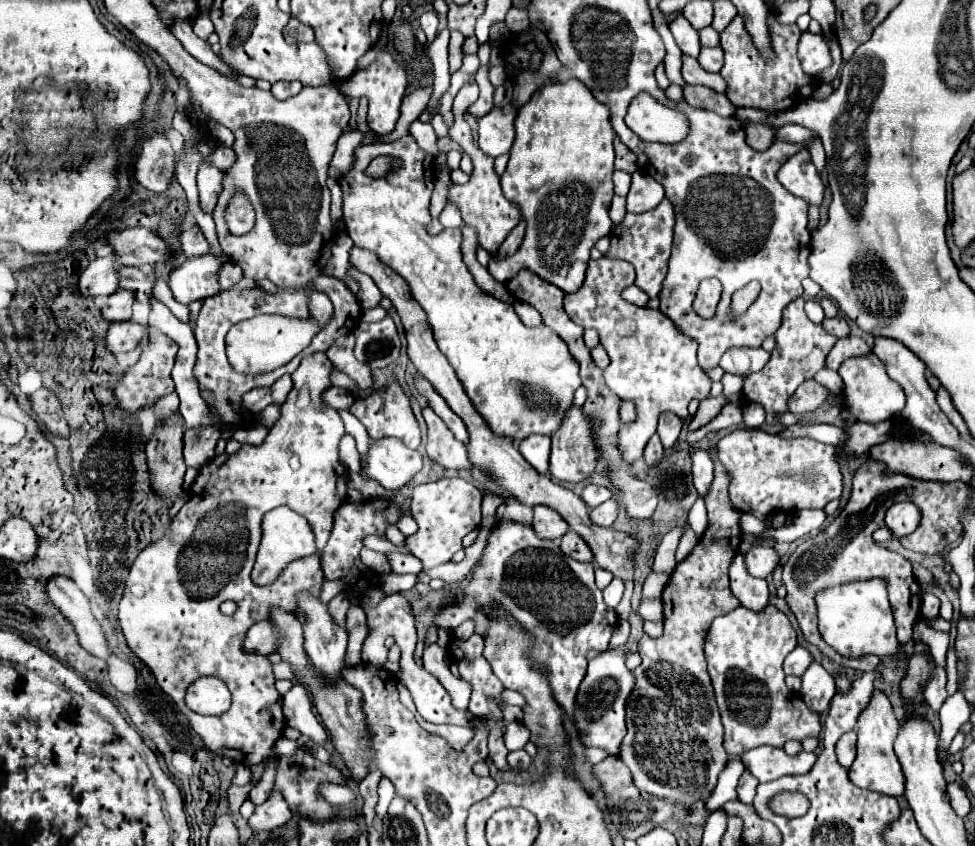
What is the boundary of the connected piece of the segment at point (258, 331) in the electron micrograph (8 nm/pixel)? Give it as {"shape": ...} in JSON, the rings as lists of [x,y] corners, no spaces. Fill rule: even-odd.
{"shape":[[[313,291],[313,293],[307,293],[307,297],[309,297],[307,305],[311,313],[309,321],[279,317],[279,315],[261,315],[261,317],[245,319],[243,323],[235,323],[225,337],[227,359],[231,367],[243,375],[263,375],[263,373],[275,371],[277,367],[289,363],[297,353],[301,353],[311,343],[311,339],[317,335],[317,331],[333,315],[333,305],[327,295]]]}

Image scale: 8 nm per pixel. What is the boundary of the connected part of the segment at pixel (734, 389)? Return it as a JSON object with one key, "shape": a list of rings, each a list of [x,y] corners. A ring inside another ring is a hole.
{"shape":[[[725,373],[723,379],[721,379],[721,383],[723,383],[723,397],[725,397],[725,401],[729,403],[731,397],[737,395],[737,393],[741,391],[743,377],[739,377],[739,375],[731,375],[731,373]]]}

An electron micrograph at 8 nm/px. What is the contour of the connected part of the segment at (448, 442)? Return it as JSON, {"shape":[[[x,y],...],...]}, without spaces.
{"shape":[[[431,407],[423,409],[423,417],[427,421],[427,443],[425,443],[427,457],[445,469],[471,471],[473,463],[467,457],[467,447],[451,435],[443,419],[439,419],[435,411],[431,411]]]}

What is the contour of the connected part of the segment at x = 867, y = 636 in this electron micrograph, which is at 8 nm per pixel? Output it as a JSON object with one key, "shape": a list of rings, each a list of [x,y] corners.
{"shape":[[[881,579],[855,581],[845,585],[827,587],[817,593],[817,615],[819,615],[819,633],[823,641],[833,647],[839,655],[861,657],[877,655],[883,669],[881,679],[885,683],[899,683],[907,675],[909,655],[899,651],[899,641],[895,635],[895,619],[887,597],[887,587]]]}

